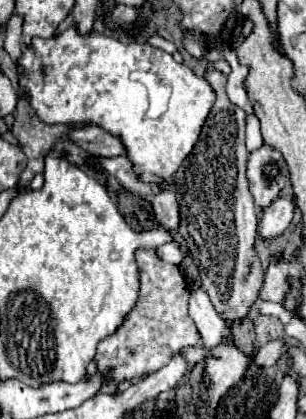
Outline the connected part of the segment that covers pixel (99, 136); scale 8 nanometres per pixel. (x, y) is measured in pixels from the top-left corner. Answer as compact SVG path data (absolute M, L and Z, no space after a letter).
M89 125L83 129L75 129L71 133L71 141L85 151L97 155L97 157L119 157L125 155L125 145L119 137L107 133L105 129L97 125Z

